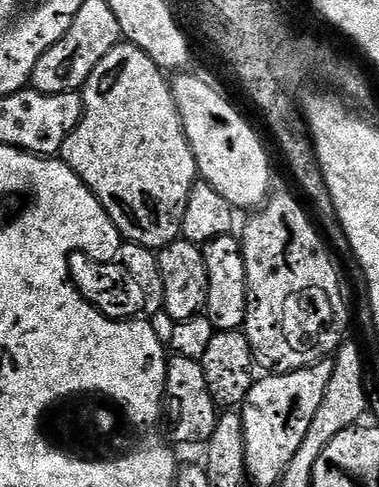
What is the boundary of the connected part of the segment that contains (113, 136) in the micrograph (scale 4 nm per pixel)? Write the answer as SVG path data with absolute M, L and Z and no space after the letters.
M131 44L114 47L90 72L82 91L84 111L80 122L66 136L59 157L94 192L104 211L114 220L121 239L161 251L182 234L186 200L198 180L194 152L184 135L184 125L165 71L142 48Z

